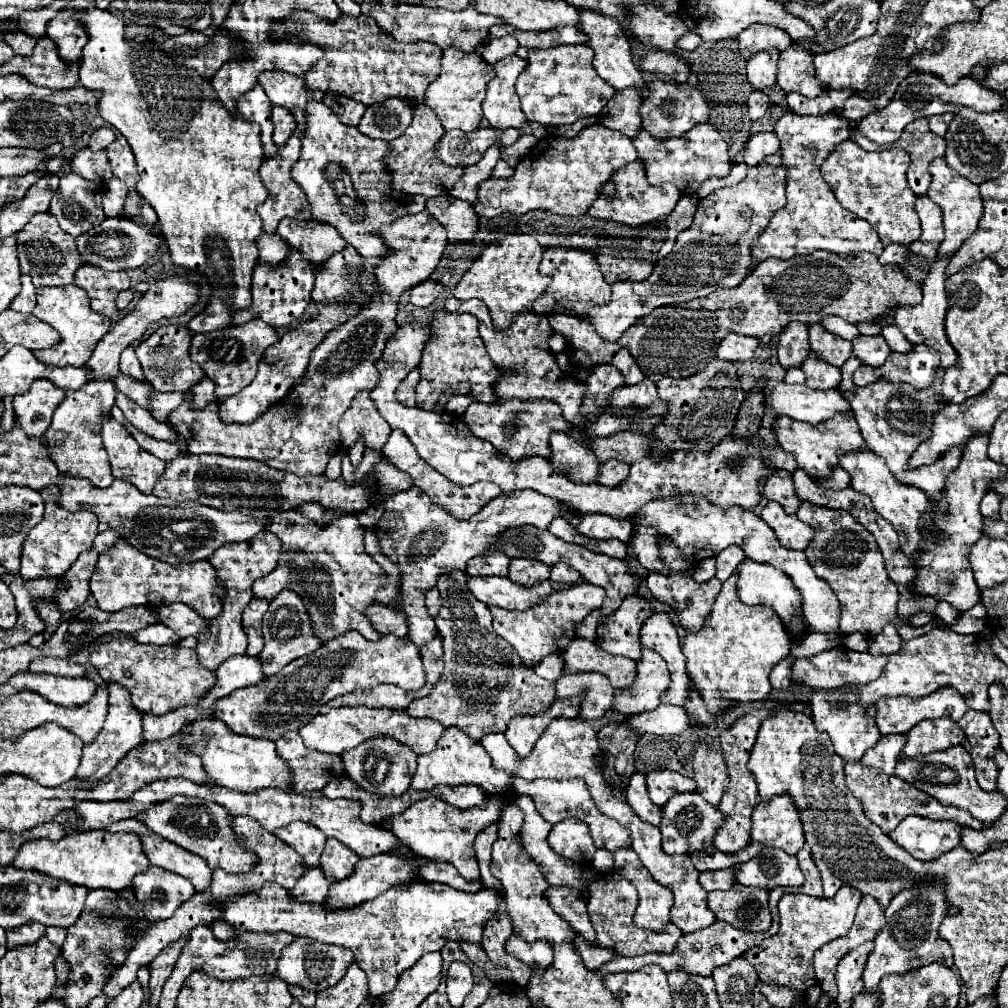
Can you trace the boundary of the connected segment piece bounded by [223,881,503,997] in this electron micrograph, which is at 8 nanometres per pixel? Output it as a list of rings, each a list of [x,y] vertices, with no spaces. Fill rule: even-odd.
[[[267,881],[259,891],[249,893],[247,897],[241,897],[239,901],[227,901],[225,905],[225,921],[231,921],[239,933],[251,931],[251,933],[277,933],[277,931],[287,931],[295,937],[307,937],[323,943],[333,943],[341,945],[353,951],[357,965],[367,973],[369,979],[369,991],[373,997],[379,997],[383,993],[389,993],[395,987],[395,981],[399,979],[401,971],[409,969],[419,961],[429,951],[441,951],[441,947],[447,941],[471,941],[471,943],[481,943],[483,929],[487,921],[491,921],[503,905],[503,897],[499,889],[483,887],[475,893],[467,891],[457,891],[451,889],[449,885],[443,883],[427,883],[427,881],[411,881],[405,885],[393,885],[387,891],[383,891],[379,897],[365,901],[363,905],[357,905],[353,909],[327,909],[321,903],[301,903],[295,901],[281,885],[275,885]]]

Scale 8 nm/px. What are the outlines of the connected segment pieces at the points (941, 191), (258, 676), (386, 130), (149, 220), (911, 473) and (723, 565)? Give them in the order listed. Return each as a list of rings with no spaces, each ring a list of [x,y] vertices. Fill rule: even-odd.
[[[945,159],[931,161],[931,169],[929,171],[931,171],[933,181],[929,185],[927,197],[941,207],[941,211],[943,211],[943,223],[945,223],[945,239],[939,245],[937,257],[945,259],[945,257],[951,257],[951,253],[955,253],[963,245],[963,241],[967,241],[971,237],[971,233],[975,233],[979,217],[983,213],[983,201],[979,197],[979,187],[975,183],[971,183],[967,177],[955,173],[945,163]]]
[[[251,655],[231,657],[215,671],[215,675],[217,675],[217,683],[215,683],[215,689],[211,689],[211,695],[207,695],[207,705],[213,705],[219,697],[225,697],[235,689],[257,685],[259,681],[265,679],[261,659]]]
[[[383,101],[379,105],[369,105],[361,117],[357,129],[373,139],[393,141],[409,127],[413,109],[403,101]]]
[[[143,205],[143,209],[141,209],[141,215],[139,217],[135,217],[133,219],[135,223],[139,223],[139,225],[145,225],[145,227],[153,227],[155,223],[157,223],[157,215],[155,215],[155,211],[151,209],[151,205]]]
[[[877,381],[875,385],[869,385],[869,387],[857,387],[855,393],[847,393],[847,399],[855,411],[855,419],[859,423],[859,429],[869,445],[869,449],[873,453],[879,453],[879,457],[883,457],[887,461],[887,467],[891,469],[893,477],[905,485],[915,485],[919,487],[925,495],[929,495],[931,499],[935,499],[937,507],[941,513],[947,513],[947,501],[943,499],[945,495],[945,481],[949,477],[949,473],[959,467],[961,463],[961,447],[951,447],[947,449],[947,453],[943,453],[935,463],[931,465],[921,465],[917,469],[911,469],[907,463],[915,451],[915,447],[919,447],[923,441],[927,441],[931,437],[931,427],[933,427],[933,417],[935,417],[935,405],[945,405],[945,399],[941,393],[935,393],[931,387],[929,389],[923,389],[923,391],[917,391],[917,389],[911,389],[911,385],[887,385],[887,381]]]
[[[731,545],[731,547],[723,549],[715,559],[717,559],[717,579],[725,581],[725,579],[731,577],[731,573],[737,569],[737,565],[743,559],[747,559],[747,557],[745,557],[745,553],[743,553],[741,547]]]

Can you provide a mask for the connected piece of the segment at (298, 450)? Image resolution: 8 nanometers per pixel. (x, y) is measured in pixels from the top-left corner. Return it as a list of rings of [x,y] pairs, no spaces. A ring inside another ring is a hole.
[[[425,211],[401,217],[391,229],[383,229],[383,237],[387,245],[395,249],[395,255],[391,253],[391,257],[385,257],[375,267],[379,293],[373,295],[369,303],[361,305],[355,317],[327,333],[327,337],[313,349],[303,381],[289,389],[285,399],[275,401],[263,417],[245,425],[223,423],[219,417],[221,401],[209,401],[205,409],[193,409],[193,391],[183,393],[181,405],[169,413],[167,423],[187,441],[191,453],[257,459],[273,469],[295,473],[299,477],[323,475],[327,461],[341,449],[337,429],[341,415],[359,391],[373,391],[379,383],[381,373],[377,371],[377,359],[381,359],[387,341],[399,329],[399,297],[409,287],[429,279],[447,247],[445,229],[433,217],[427,217]]]

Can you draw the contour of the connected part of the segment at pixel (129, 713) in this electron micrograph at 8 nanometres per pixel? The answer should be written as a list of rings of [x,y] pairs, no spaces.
[[[109,683],[109,713],[107,713],[105,725],[99,731],[99,735],[95,737],[95,741],[91,745],[85,745],[79,773],[75,773],[75,777],[79,777],[79,779],[105,777],[107,773],[111,773],[111,769],[115,767],[119,757],[123,757],[123,753],[131,751],[139,743],[143,743],[143,711],[133,707],[129,689],[125,689],[123,685],[117,685],[117,683]]]

